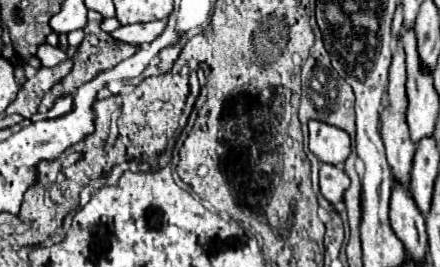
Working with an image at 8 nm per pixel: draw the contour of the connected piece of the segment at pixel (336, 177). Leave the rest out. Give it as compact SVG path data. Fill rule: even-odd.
M322 162L322 166L320 166L320 192L324 194L326 200L330 200L332 204L338 202L342 198L344 190L348 188L348 184L350 184L350 178L342 170L342 166Z

